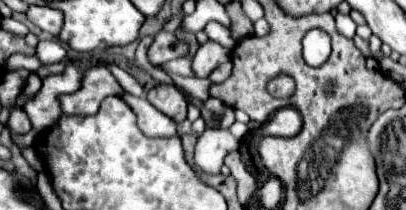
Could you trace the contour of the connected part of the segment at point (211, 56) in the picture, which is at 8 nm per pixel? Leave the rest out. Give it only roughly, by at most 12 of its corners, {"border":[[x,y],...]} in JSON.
{"border":[[210,40],[192,60],[194,76],[208,78],[230,60],[230,50]]}

